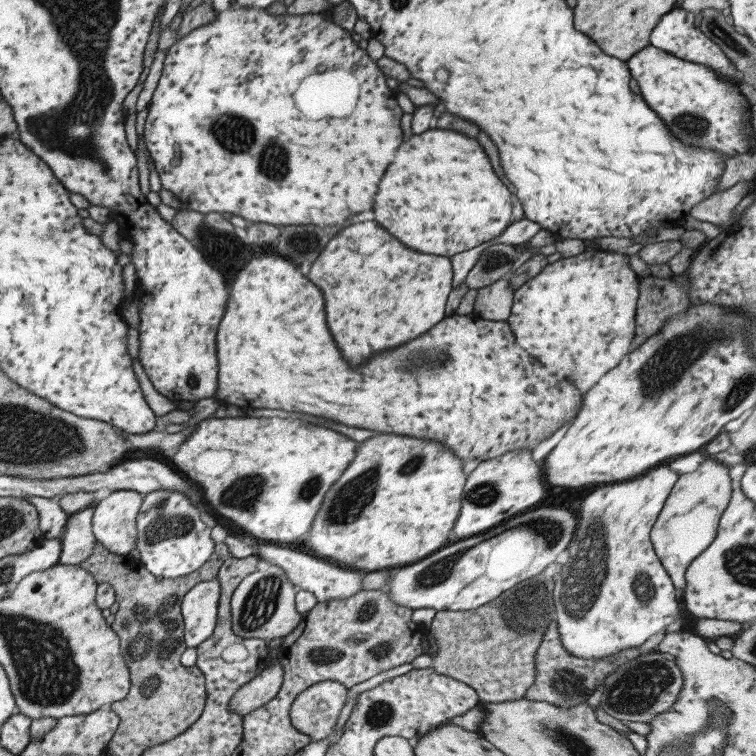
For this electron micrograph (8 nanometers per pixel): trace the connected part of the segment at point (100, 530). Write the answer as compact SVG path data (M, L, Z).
M117 490L94 504L91 523L96 541L113 554L129 556L137 548L135 518L142 501L142 493Z

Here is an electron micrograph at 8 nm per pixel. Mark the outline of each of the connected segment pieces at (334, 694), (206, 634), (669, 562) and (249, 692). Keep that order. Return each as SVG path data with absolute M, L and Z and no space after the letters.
M325 680L303 690L291 704L289 715L300 732L310 736L311 741L319 741L327 739L335 731L336 721L346 701L347 688L340 682Z
M216 578L196 584L183 596L181 613L187 648L197 648L212 636L218 618L220 595L221 584Z
M708 457L696 470L681 474L649 532L655 554L676 588L685 589L685 572L692 560L705 552L717 535L719 520L732 498L729 466Z
M275 661L269 664L258 676L240 687L231 698L230 709L242 716L270 702L283 683L282 665Z

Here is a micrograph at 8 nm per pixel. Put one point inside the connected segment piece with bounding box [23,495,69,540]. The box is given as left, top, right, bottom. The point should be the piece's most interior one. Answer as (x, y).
(52, 520)

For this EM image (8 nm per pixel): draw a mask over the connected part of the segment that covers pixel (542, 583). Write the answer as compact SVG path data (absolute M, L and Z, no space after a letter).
M552 572L540 573L523 580L498 598L474 610L437 611L430 628L438 645L438 655L432 662L432 668L440 674L468 684L477 692L479 702L496 703L523 698L535 679L535 652L542 642L547 626L555 620L555 589L557 580L553 579Z

